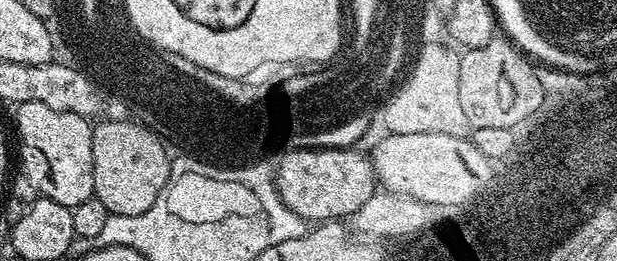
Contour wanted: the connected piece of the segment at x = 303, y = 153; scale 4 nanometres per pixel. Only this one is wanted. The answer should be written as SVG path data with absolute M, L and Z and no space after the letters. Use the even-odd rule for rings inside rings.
M304 146L296 150L289 150L281 160L281 165L276 165L275 179L277 182L277 193L283 198L283 202L299 218L306 222L324 222L326 220L344 221L352 218L371 198L375 191L375 177L373 175L373 162L368 155L356 152L356 147L331 148L331 147L309 147Z

